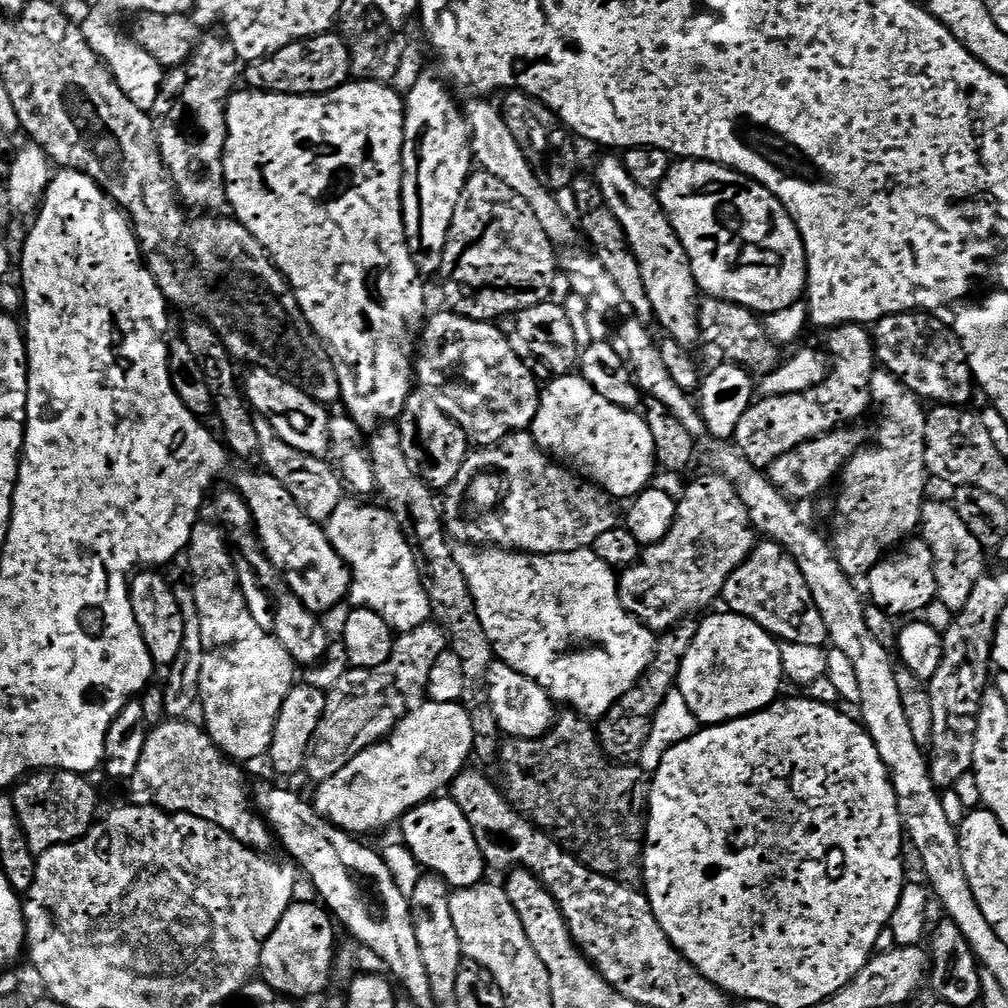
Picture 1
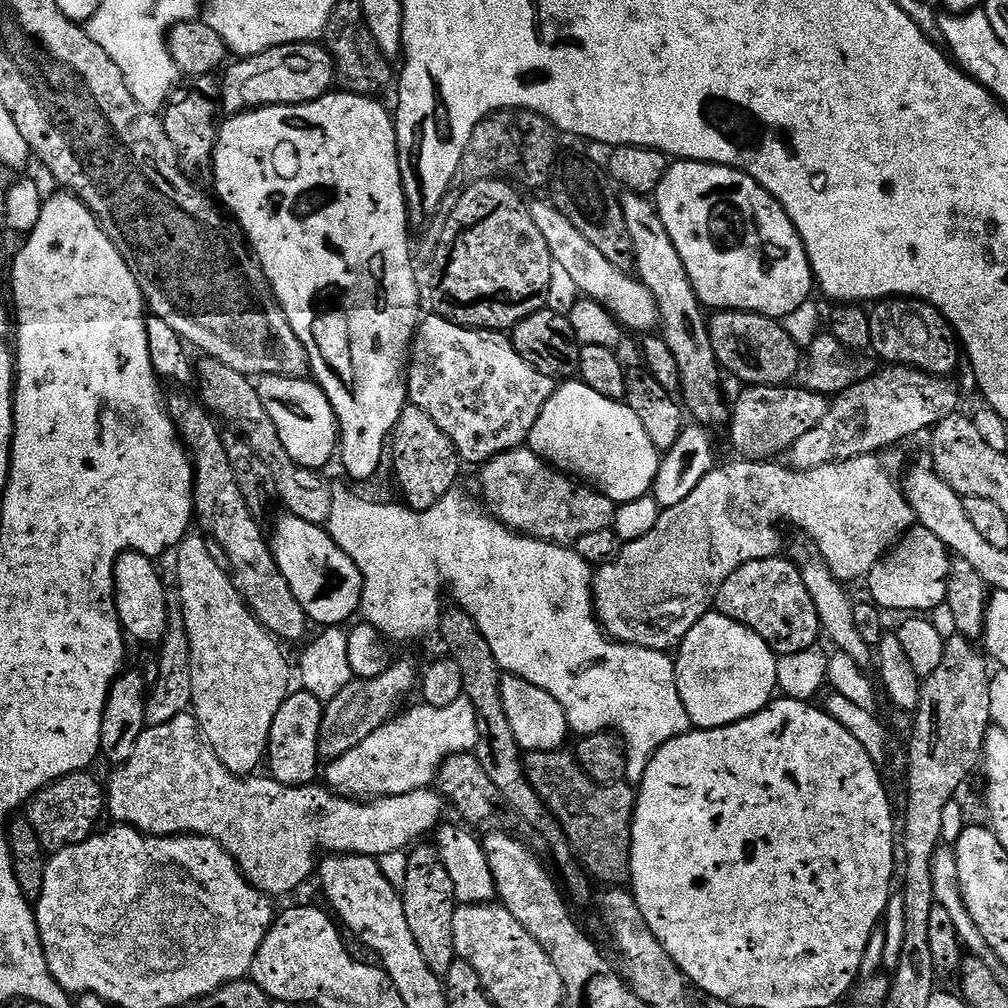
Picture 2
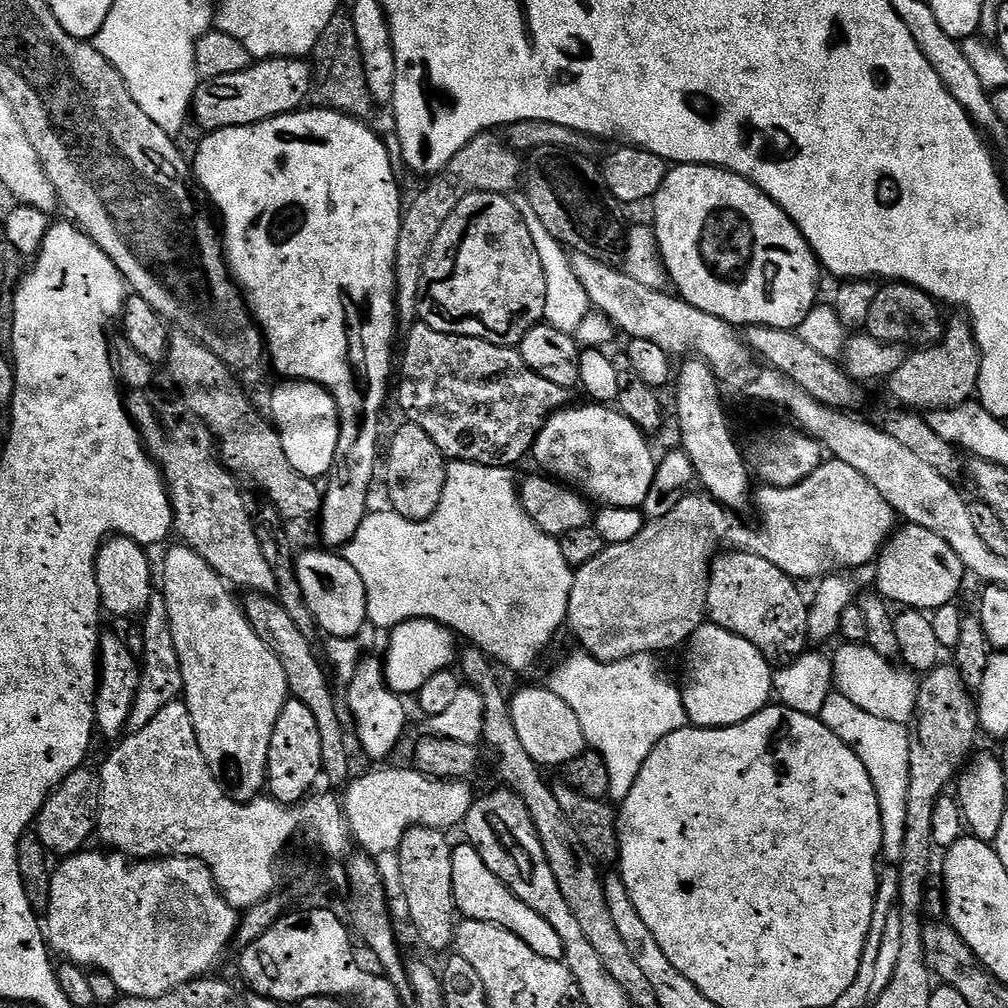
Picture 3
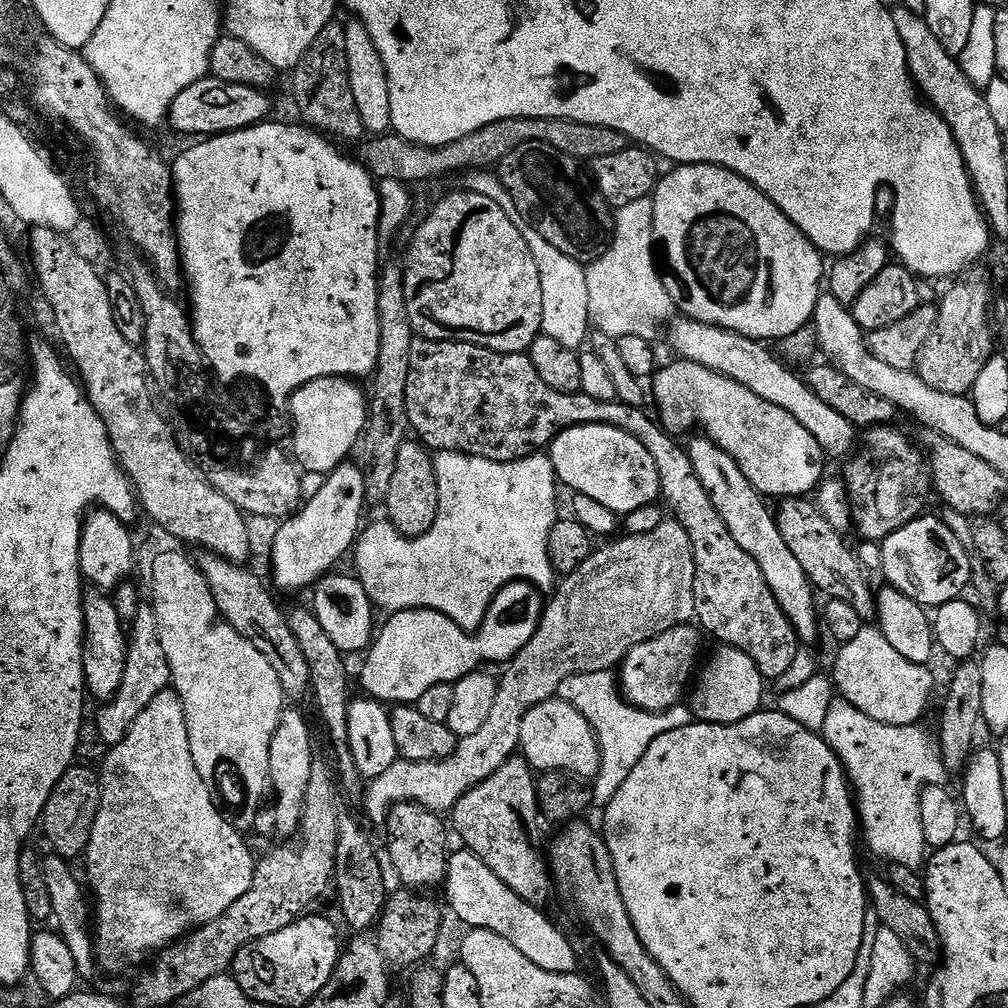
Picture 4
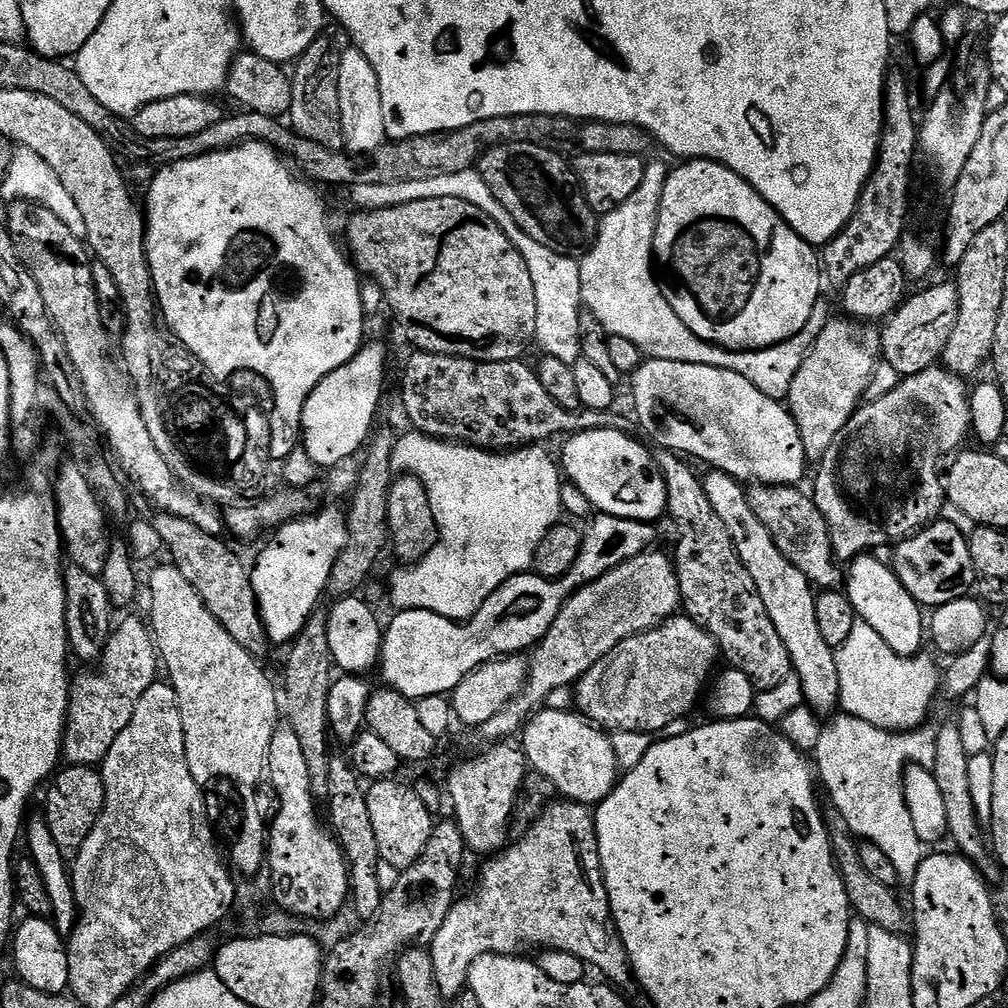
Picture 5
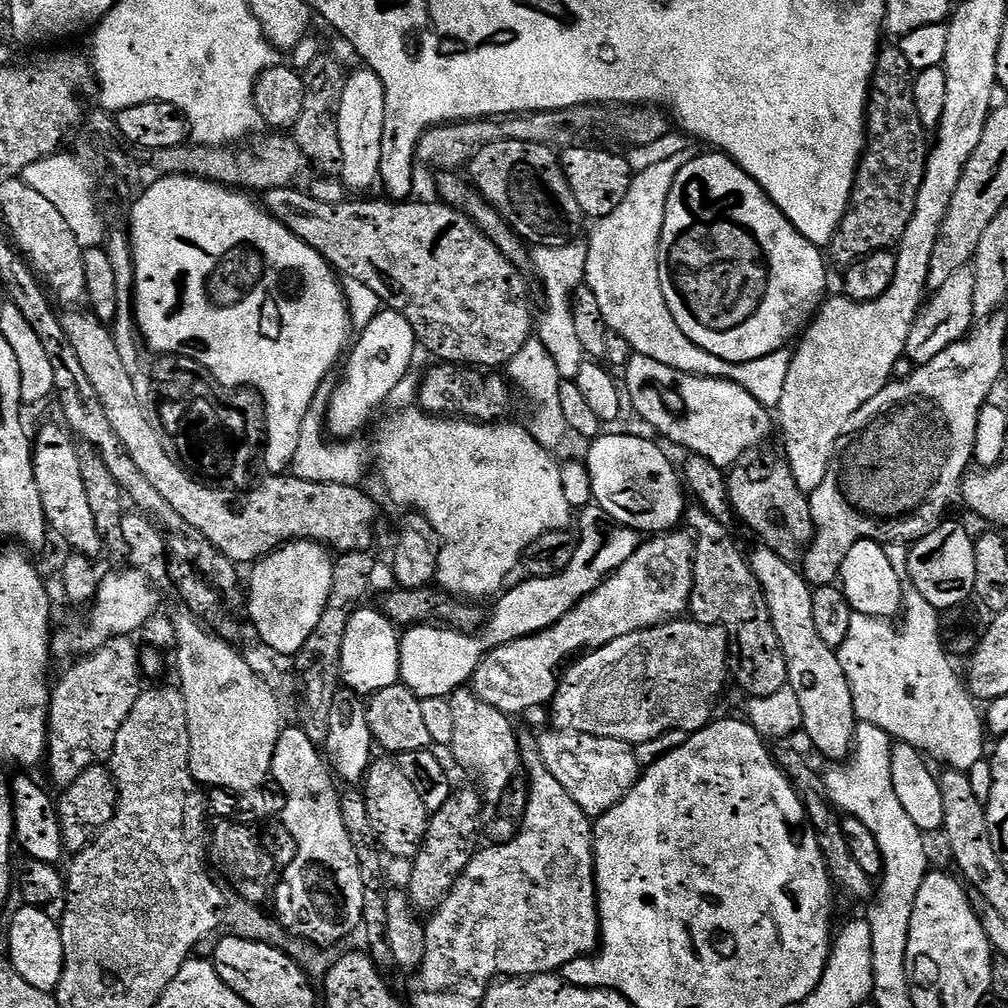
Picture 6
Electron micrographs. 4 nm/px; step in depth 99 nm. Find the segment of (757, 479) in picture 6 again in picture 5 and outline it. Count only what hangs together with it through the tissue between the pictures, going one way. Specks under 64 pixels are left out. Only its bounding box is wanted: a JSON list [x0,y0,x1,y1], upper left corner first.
[750,484,842,589]

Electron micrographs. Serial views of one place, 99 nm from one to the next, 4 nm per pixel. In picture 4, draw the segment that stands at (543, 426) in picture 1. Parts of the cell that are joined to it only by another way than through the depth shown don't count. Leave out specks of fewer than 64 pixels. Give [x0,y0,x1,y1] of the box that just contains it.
[550,424,662,514]

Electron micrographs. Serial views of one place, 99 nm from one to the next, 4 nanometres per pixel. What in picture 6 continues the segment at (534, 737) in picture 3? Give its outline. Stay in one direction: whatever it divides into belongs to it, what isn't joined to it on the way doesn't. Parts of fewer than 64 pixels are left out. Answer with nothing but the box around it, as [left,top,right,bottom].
[539,731,642,818]

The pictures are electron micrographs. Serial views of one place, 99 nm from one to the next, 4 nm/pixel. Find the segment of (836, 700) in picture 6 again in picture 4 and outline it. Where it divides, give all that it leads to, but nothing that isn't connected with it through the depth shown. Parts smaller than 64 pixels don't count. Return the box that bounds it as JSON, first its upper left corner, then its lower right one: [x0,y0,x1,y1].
[691,446,816,641]

